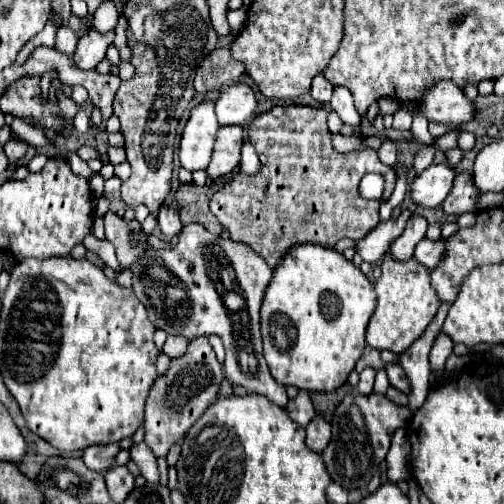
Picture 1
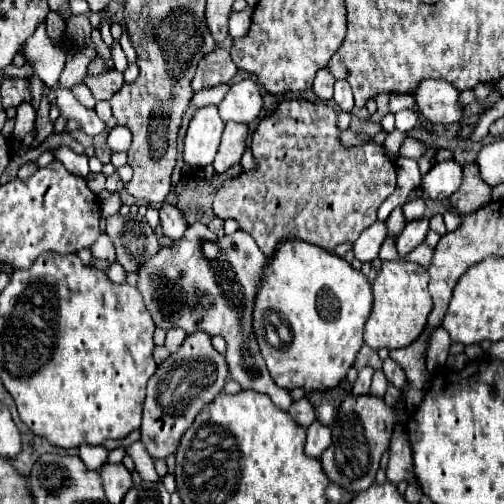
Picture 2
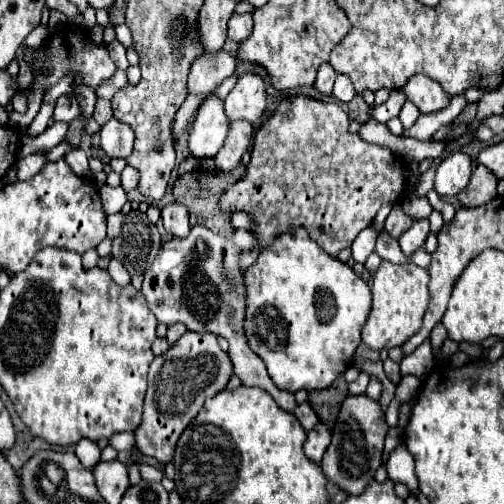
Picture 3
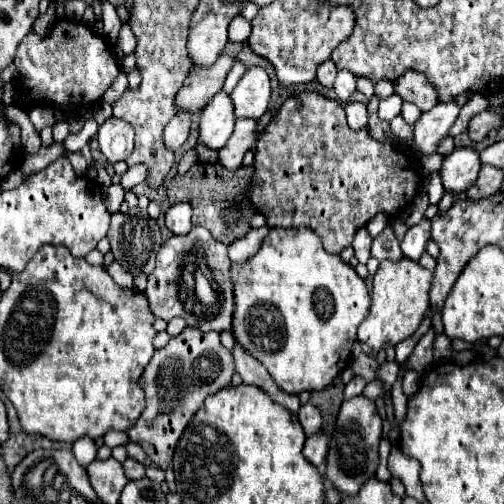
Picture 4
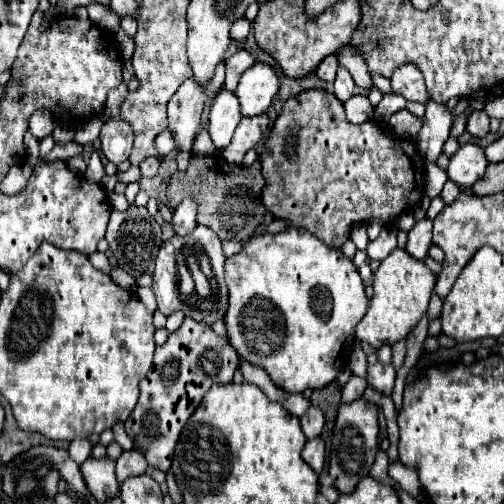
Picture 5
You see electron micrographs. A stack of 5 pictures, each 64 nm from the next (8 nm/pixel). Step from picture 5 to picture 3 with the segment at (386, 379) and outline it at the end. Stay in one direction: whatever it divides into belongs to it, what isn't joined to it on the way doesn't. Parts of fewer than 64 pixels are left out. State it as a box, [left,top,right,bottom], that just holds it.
[384,360,402,384]

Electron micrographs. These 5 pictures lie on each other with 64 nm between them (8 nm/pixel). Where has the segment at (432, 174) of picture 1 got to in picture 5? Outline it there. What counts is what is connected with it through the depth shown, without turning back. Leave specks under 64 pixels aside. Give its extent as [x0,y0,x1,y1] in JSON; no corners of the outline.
[446,144,488,188]

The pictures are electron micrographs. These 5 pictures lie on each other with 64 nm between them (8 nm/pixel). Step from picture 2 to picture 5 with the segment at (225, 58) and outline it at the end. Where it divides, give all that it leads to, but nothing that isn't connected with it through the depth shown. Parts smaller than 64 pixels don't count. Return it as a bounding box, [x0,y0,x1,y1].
[168,64,224,150]

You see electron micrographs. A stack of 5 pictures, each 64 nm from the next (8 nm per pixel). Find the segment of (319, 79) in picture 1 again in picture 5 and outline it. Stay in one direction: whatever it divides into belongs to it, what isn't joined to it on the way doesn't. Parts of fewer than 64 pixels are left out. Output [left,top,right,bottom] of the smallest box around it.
[316,56,338,82]

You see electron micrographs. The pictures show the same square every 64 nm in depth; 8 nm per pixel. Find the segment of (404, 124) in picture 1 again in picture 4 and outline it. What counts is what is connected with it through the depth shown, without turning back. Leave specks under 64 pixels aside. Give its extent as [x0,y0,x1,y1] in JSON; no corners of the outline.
[402,102,420,124]

